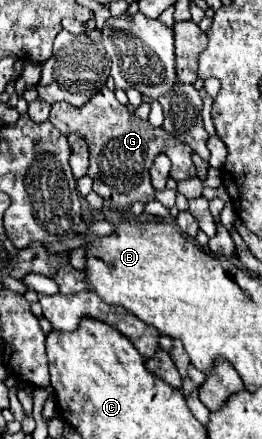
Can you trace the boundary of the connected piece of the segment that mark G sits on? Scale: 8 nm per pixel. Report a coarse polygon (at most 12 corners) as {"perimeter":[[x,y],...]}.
{"perimeter":[[106,86],[50,122],[88,142],[94,192],[124,210],[154,200],[150,166],[196,178],[192,150]]}

